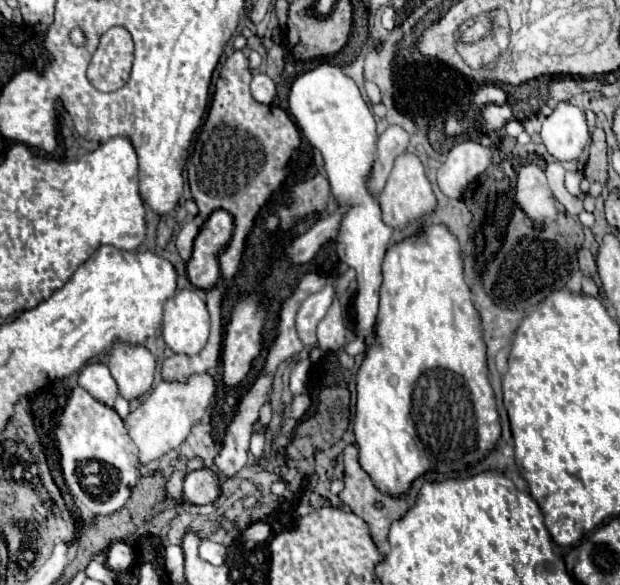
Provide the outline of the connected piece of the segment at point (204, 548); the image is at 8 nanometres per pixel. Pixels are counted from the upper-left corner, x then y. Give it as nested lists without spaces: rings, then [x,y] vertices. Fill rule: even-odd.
[[[202,540],[200,544],[200,558],[214,564],[214,566],[220,566],[226,562],[226,546],[222,544],[216,544],[216,542],[210,542],[210,540]]]

